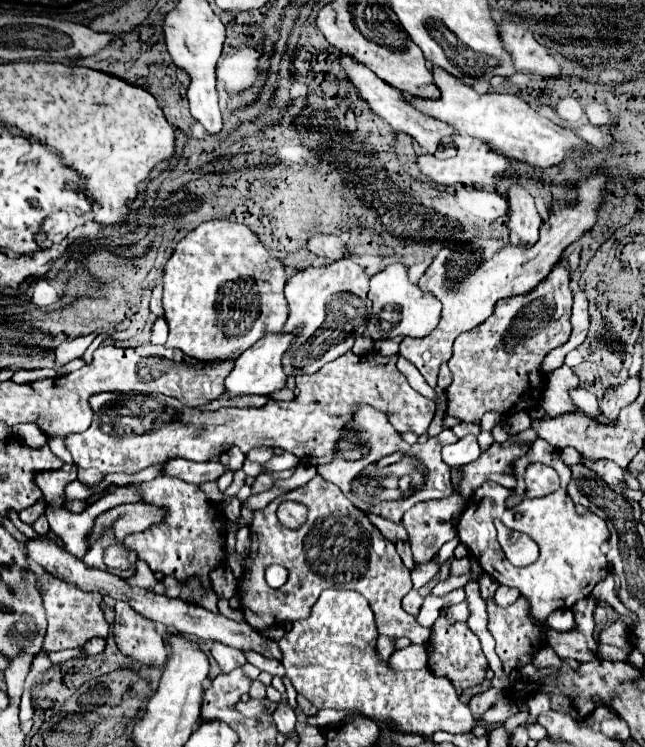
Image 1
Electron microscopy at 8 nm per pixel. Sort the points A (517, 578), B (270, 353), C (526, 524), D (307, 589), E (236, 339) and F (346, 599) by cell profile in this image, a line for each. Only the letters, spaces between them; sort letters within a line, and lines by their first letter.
A C
B
D
E
F

